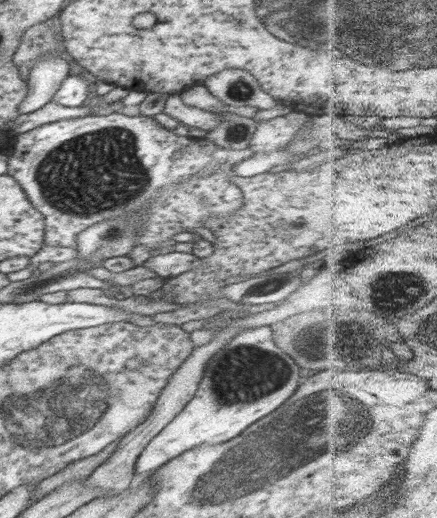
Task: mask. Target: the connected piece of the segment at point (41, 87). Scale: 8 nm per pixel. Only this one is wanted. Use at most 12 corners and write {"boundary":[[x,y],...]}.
{"boundary":[[56,57],[38,60],[19,113],[44,107],[69,76]]}

